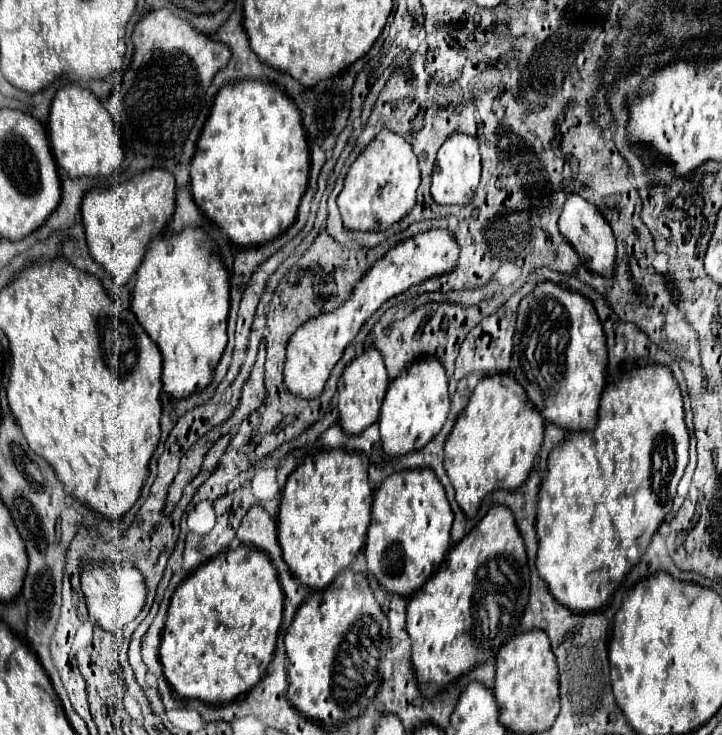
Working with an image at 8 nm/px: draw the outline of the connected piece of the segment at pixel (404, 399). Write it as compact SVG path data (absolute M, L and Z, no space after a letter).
M423 357L411 363L397 379L389 383L381 405L379 427L383 451L387 455L407 455L425 447L441 431L449 407L451 397L447 393L447 375L441 361L435 357Z

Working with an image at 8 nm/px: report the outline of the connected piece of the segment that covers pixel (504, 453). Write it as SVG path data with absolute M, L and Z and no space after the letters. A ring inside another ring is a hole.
M495 373L477 383L445 443L445 471L455 487L457 503L467 517L477 513L487 493L495 489L513 491L513 487L525 483L543 443L543 425L545 421L537 415L521 385L509 375Z

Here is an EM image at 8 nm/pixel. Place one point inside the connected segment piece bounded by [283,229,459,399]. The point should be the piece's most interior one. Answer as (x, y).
(312, 352)

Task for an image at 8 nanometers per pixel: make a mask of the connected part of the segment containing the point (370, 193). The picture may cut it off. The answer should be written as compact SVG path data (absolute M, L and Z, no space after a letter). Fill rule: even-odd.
M387 127L381 129L349 167L343 191L337 197L343 225L351 231L379 231L391 227L413 209L419 183L419 165L411 145Z

